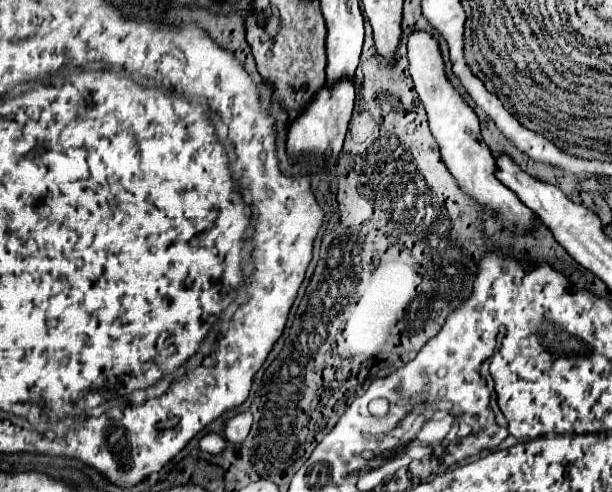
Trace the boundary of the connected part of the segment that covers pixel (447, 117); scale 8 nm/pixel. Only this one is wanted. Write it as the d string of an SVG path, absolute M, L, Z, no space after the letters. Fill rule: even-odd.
M414 30L408 36L406 48L408 48L408 64L410 64L410 76L414 80L414 88L428 112L428 124L430 124L432 136L440 146L442 160L448 166L450 174L456 178L456 182L468 196L474 196L474 200L478 200L486 208L492 208L498 214L498 218L508 220L510 224L516 224L520 232L532 228L532 224L538 222L536 214L524 208L524 204L520 204L516 194L508 190L504 184L500 184L500 180L494 176L496 160L480 136L478 116L464 102L458 90L450 84L444 72L444 60L440 54L438 40L424 30Z

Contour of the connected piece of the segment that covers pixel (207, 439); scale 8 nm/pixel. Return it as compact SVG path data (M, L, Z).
M206 434L202 440L200 440L200 450L202 452L208 452L208 454L222 454L224 448L226 448L226 438L220 436L220 434Z

